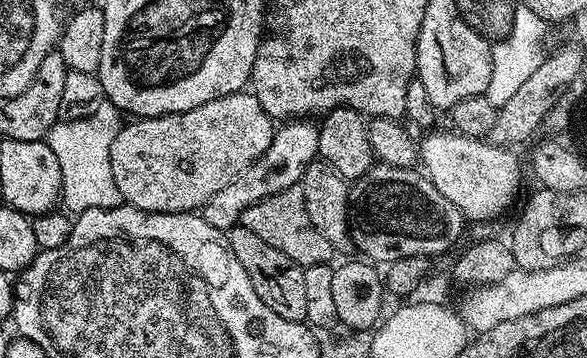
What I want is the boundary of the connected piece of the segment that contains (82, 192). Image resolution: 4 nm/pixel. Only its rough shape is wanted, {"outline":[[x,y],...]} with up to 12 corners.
{"outline":[[105,104],[46,136],[61,164],[62,205],[113,208],[111,145],[121,112]]}

